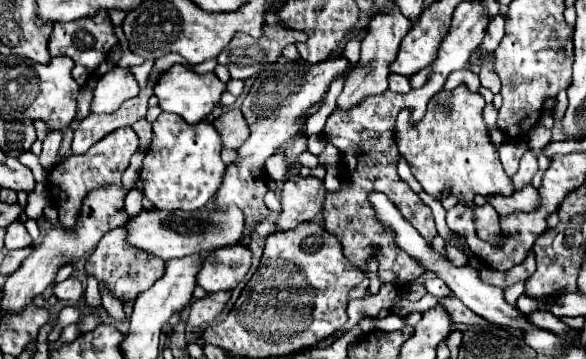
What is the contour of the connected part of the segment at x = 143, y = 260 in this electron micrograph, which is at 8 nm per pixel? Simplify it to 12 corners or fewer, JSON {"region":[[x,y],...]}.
{"region":[[107,232],[85,264],[123,304],[153,286],[165,260]]}

